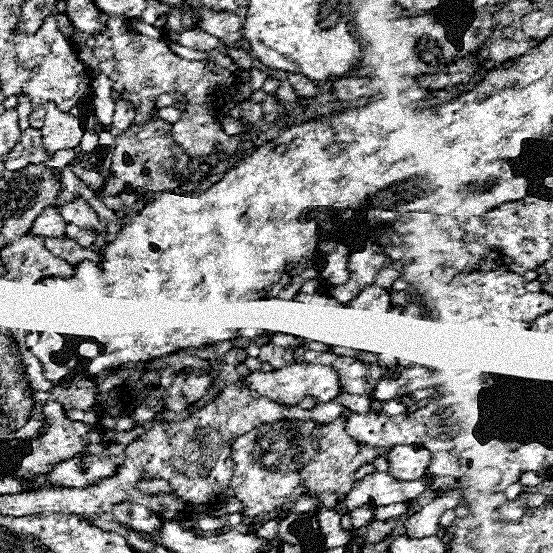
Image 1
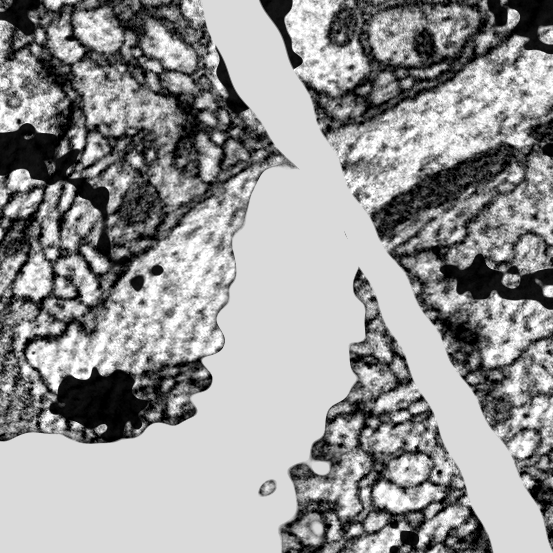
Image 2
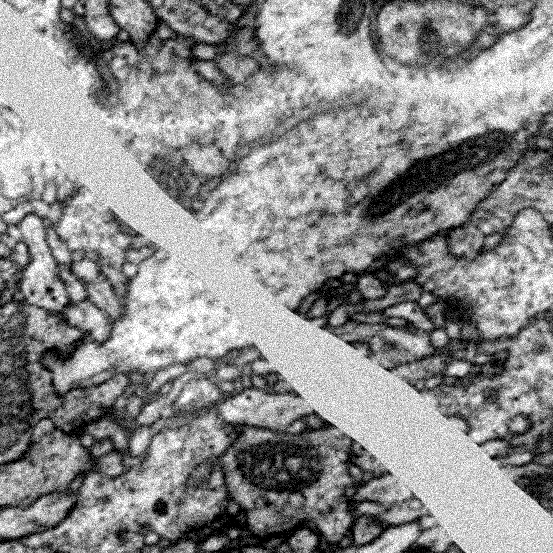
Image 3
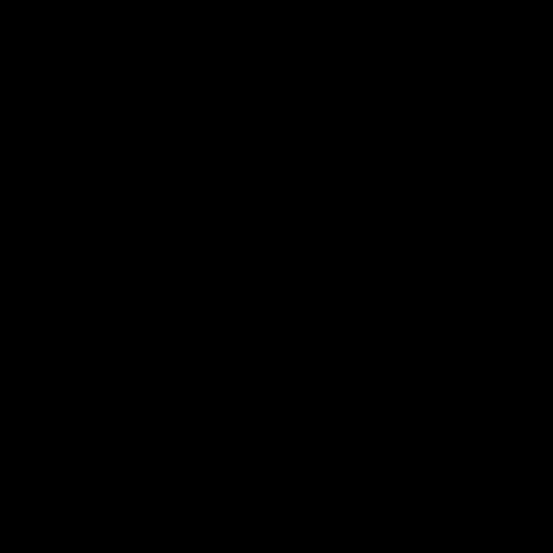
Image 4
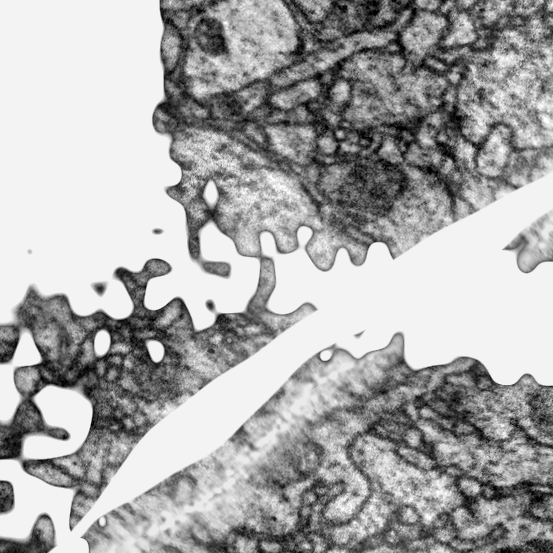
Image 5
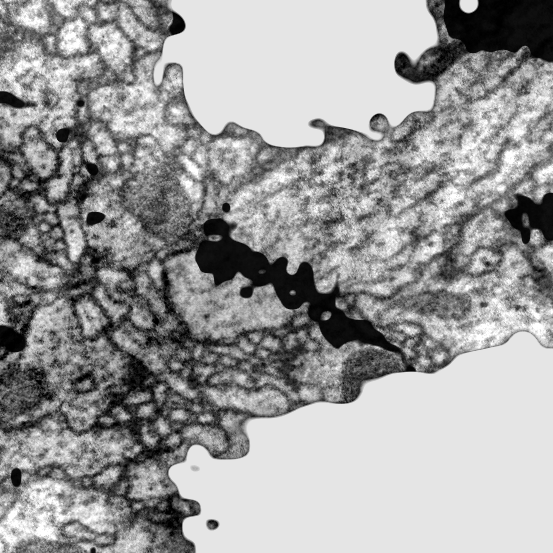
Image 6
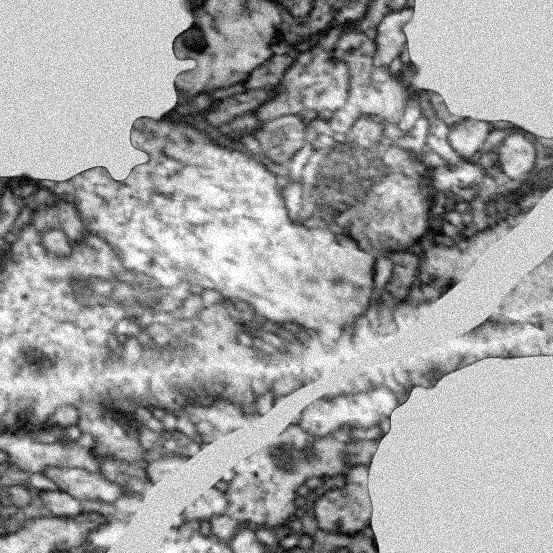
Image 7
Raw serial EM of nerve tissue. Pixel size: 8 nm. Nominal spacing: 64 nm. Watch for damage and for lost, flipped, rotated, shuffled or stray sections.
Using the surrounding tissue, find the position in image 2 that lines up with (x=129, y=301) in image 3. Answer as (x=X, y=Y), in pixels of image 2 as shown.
(x=117, y=304)

